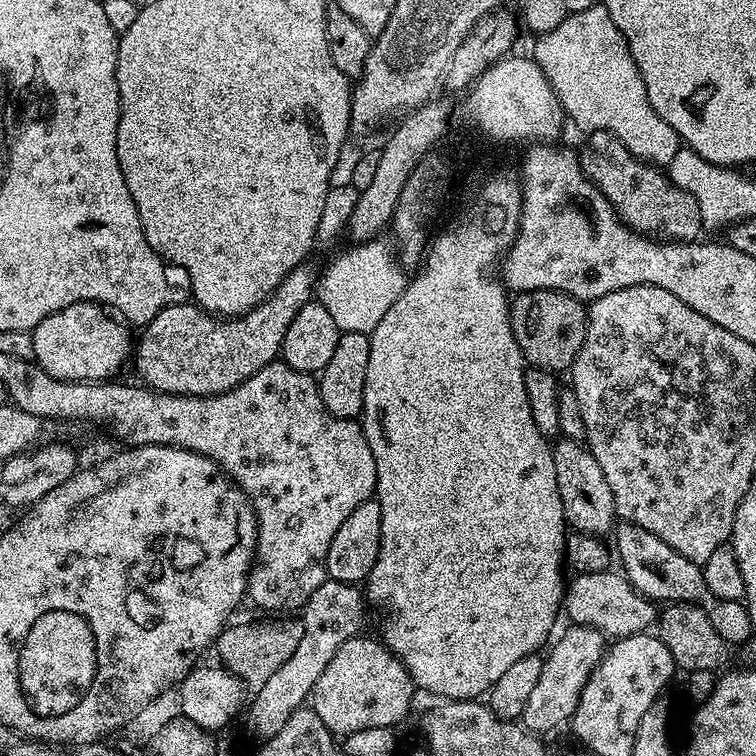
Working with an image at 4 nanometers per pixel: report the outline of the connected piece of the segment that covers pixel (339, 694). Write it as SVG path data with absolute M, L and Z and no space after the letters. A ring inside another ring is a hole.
M354 635L330 658L330 664L312 688L310 707L337 737L371 728L392 728L412 704L412 675L379 639Z

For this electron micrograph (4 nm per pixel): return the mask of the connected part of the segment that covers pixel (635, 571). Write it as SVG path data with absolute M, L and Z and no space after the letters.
M617 523L614 528L614 537L616 536L616 548L614 544L614 552L624 563L623 571L626 573L628 581L632 583L639 592L641 592L647 600L653 602L661 602L665 605L669 604L699 604L707 605L713 599L710 590L706 586L706 578L704 577L704 569L699 564L690 562L686 558L682 558L682 554L678 554L678 550L674 550L670 546L666 546L666 542L662 542L662 538L649 532L642 532L638 526L633 524Z

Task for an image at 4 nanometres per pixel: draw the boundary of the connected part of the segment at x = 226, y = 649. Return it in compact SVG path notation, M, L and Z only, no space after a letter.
M297 617L264 619L268 620L250 624L227 625L217 636L214 645L214 652L217 652L220 658L219 663L253 689L264 685L270 675L274 674L274 671L278 670L278 667L294 654L302 634L305 633L304 623Z

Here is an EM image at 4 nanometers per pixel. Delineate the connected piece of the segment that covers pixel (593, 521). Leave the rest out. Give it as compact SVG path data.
M557 439L552 444L554 474L558 478L558 494L562 498L564 518L569 529L585 532L591 536L607 537L617 523L614 496L602 474L602 466L594 454L579 440Z

